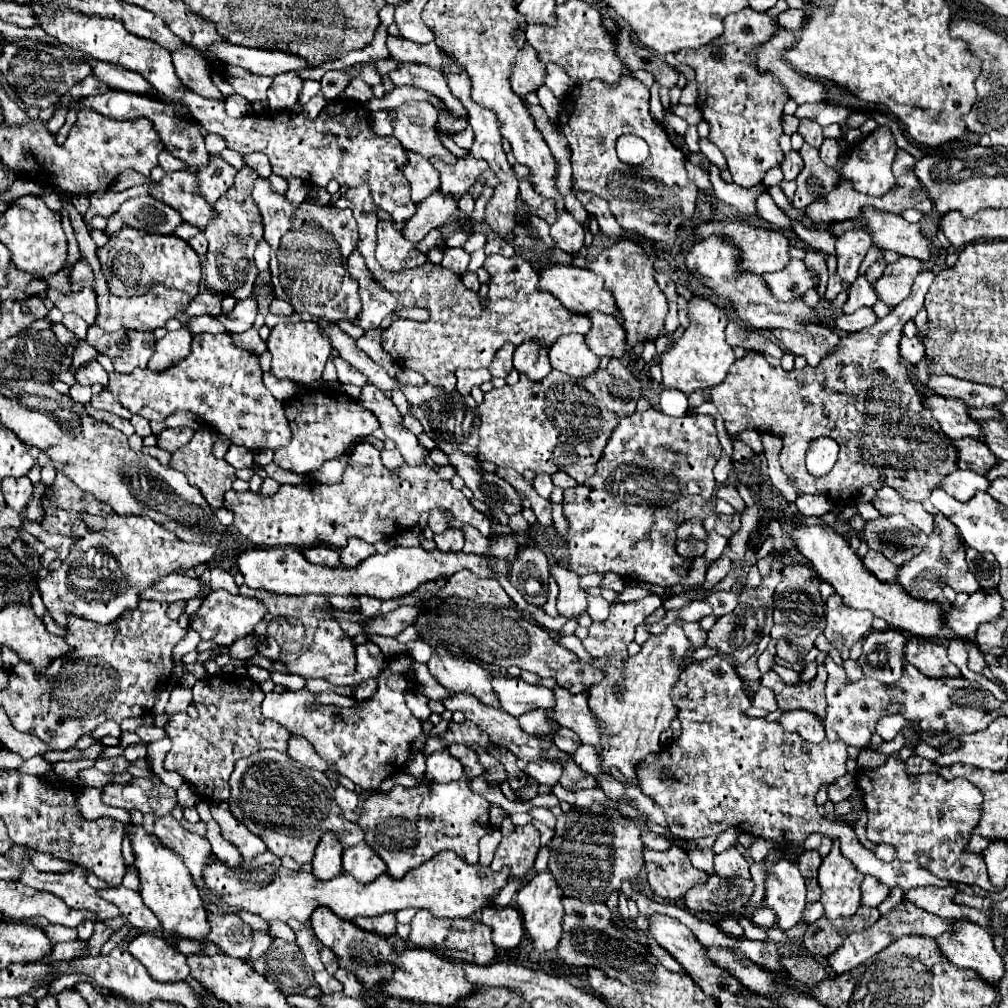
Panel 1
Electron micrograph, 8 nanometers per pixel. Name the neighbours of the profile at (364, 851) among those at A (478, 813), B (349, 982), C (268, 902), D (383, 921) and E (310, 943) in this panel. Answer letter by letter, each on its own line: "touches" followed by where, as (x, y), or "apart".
A: touches (378, 854)
B: apart
C: touches (359, 880)
D: apart
E: apart

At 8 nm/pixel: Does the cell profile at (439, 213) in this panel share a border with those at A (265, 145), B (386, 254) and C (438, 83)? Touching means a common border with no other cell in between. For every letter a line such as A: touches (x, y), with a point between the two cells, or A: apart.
A: touches (413, 214)
B: touches (407, 238)
C: apart

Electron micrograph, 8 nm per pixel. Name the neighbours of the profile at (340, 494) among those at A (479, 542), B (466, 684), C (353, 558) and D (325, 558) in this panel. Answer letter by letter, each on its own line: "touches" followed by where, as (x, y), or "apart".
A: touches (476, 530)
B: apart
C: touches (358, 538)
D: touches (320, 544)

